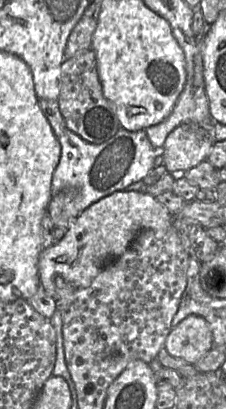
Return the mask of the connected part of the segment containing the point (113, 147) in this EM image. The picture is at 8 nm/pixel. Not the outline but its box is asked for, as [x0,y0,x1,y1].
[38,99,155,212]

